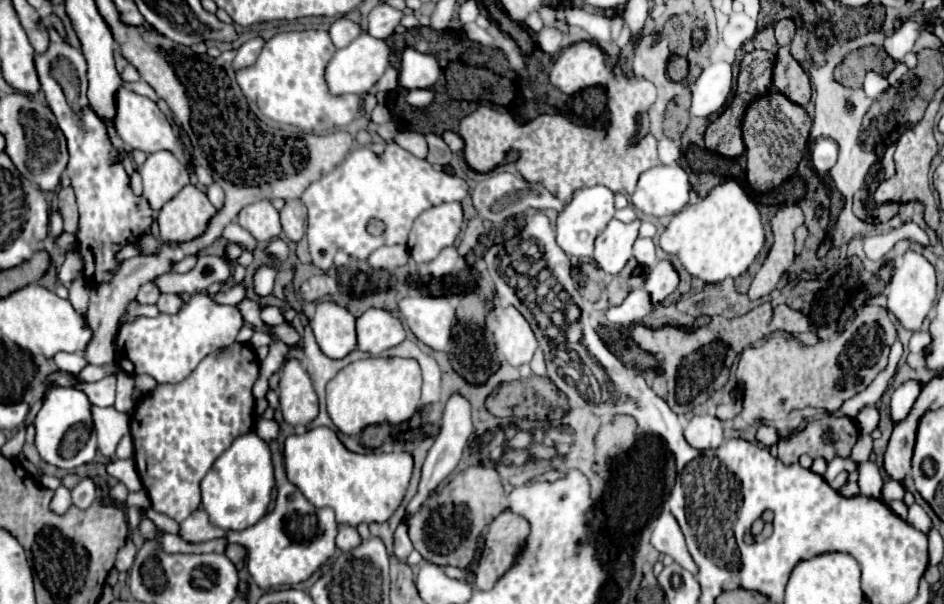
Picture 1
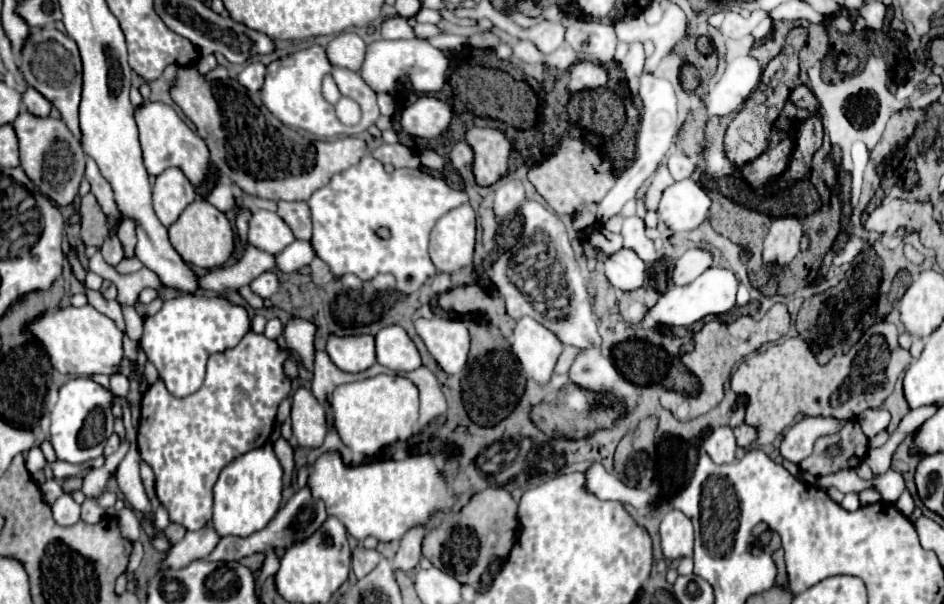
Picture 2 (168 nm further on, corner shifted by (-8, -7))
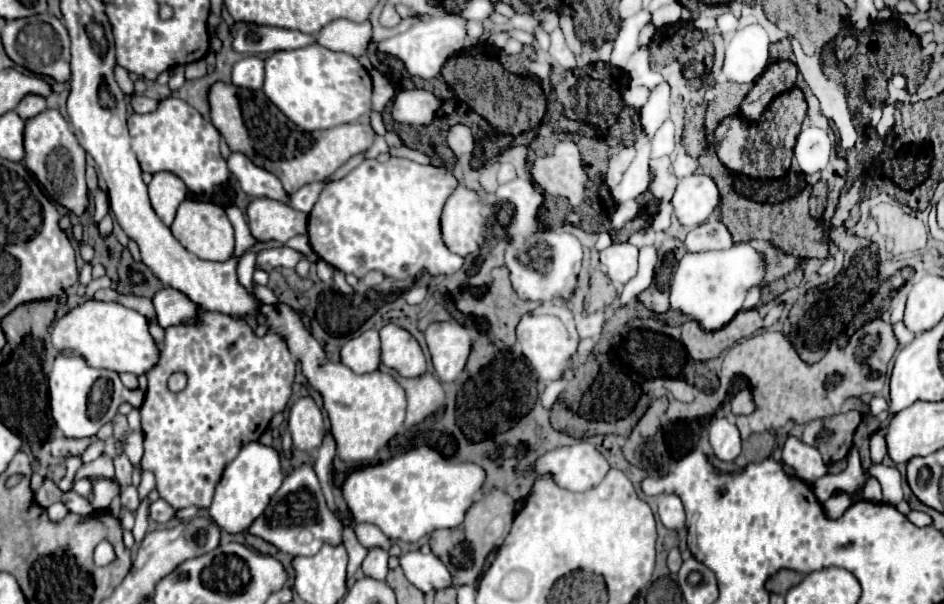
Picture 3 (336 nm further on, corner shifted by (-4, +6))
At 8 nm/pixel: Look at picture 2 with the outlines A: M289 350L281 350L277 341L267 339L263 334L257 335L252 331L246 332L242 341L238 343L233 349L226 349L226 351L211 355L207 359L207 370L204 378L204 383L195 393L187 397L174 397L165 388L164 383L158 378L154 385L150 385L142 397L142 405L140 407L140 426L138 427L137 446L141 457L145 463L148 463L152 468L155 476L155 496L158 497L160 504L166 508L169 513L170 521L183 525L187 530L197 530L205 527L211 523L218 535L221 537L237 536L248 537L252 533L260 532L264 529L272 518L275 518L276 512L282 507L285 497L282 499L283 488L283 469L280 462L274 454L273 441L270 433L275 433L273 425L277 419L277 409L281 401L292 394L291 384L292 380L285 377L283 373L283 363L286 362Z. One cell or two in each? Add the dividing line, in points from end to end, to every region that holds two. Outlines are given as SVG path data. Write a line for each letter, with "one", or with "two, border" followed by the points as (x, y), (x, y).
A: two, border (270, 440), (235, 456), (218, 473), (212, 487), (212, 515), (210, 522)

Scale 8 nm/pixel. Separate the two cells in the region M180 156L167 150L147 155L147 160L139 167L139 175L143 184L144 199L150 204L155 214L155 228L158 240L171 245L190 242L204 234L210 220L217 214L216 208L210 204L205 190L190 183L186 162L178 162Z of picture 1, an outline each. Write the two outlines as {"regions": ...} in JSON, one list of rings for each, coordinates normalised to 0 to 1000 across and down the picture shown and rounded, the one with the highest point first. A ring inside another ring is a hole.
{"regions":[[[[177,248],[156,257],[156,265],[147,276],[151,305],[153,329],[159,338],[163,354],[169,353],[179,334],[195,311],[202,305],[197,268],[189,268],[191,258]]],[[[199,305],[164,354],[167,397],[185,406],[211,394],[229,354],[217,315]]]]}

